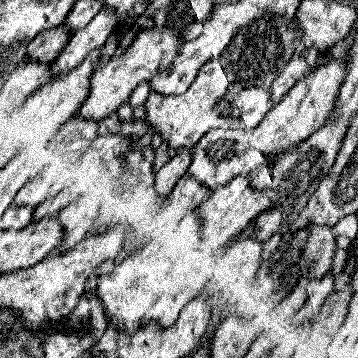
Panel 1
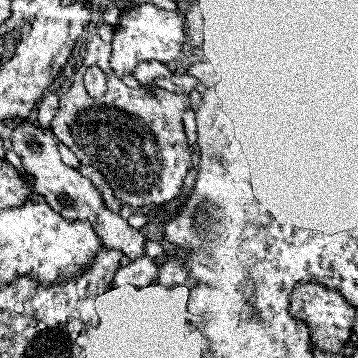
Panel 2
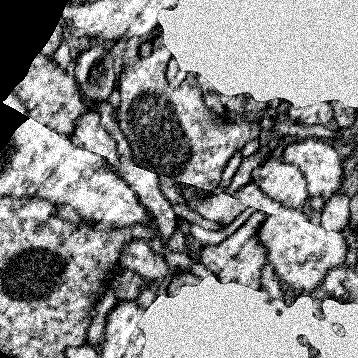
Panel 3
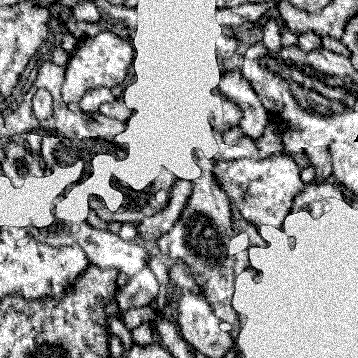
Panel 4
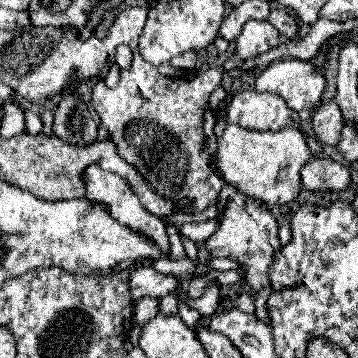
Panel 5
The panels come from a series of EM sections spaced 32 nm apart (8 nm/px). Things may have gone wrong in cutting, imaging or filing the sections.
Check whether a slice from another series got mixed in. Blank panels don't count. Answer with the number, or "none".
1

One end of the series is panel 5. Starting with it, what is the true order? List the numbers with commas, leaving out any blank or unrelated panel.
5, 3, 2, 4

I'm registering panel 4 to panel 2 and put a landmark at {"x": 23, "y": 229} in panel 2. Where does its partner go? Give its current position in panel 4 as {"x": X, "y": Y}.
{"x": 6, "y": 256}

